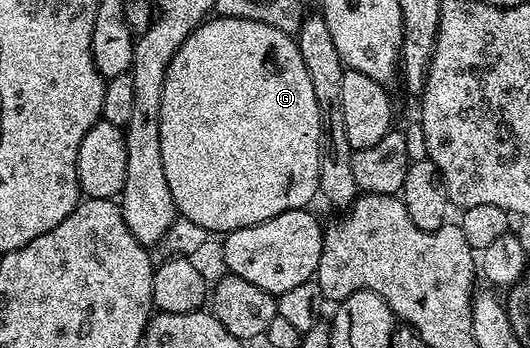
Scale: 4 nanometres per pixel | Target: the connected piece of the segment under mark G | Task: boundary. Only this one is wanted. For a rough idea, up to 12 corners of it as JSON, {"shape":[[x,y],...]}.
{"shape":[[209,17],[159,105],[210,233],[308,208],[319,101],[294,36]]}

